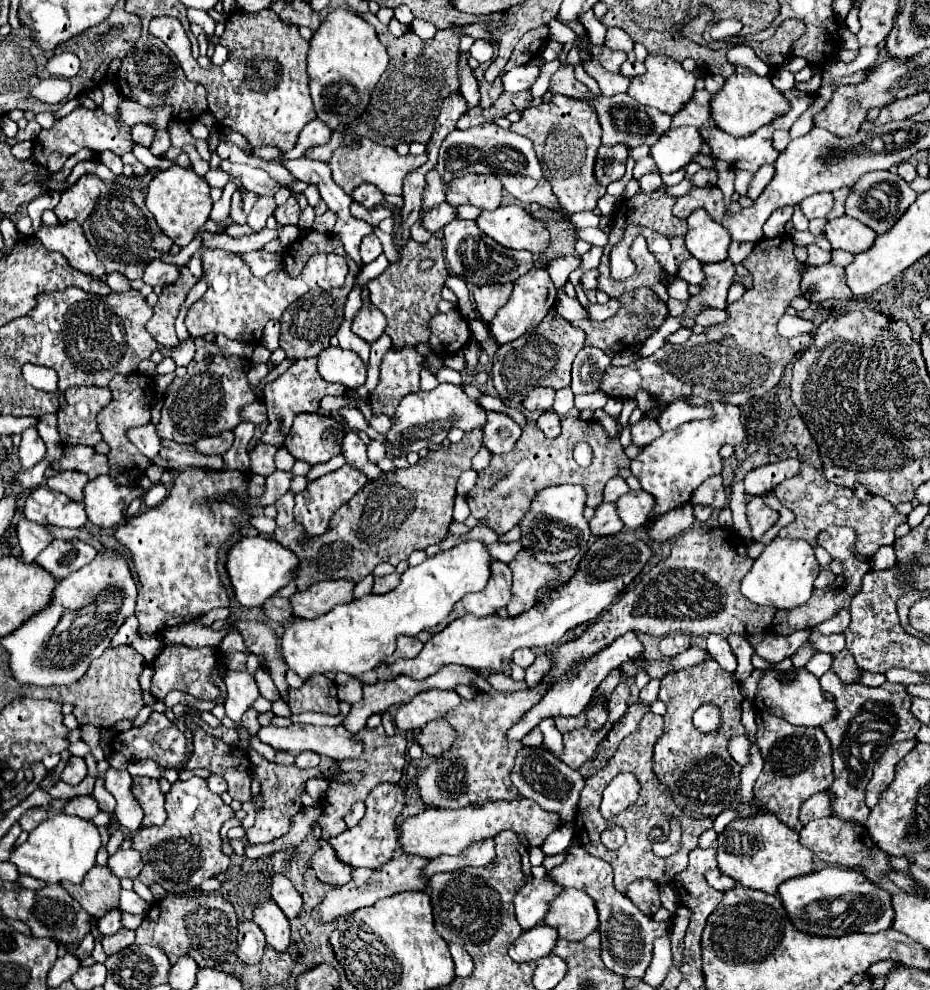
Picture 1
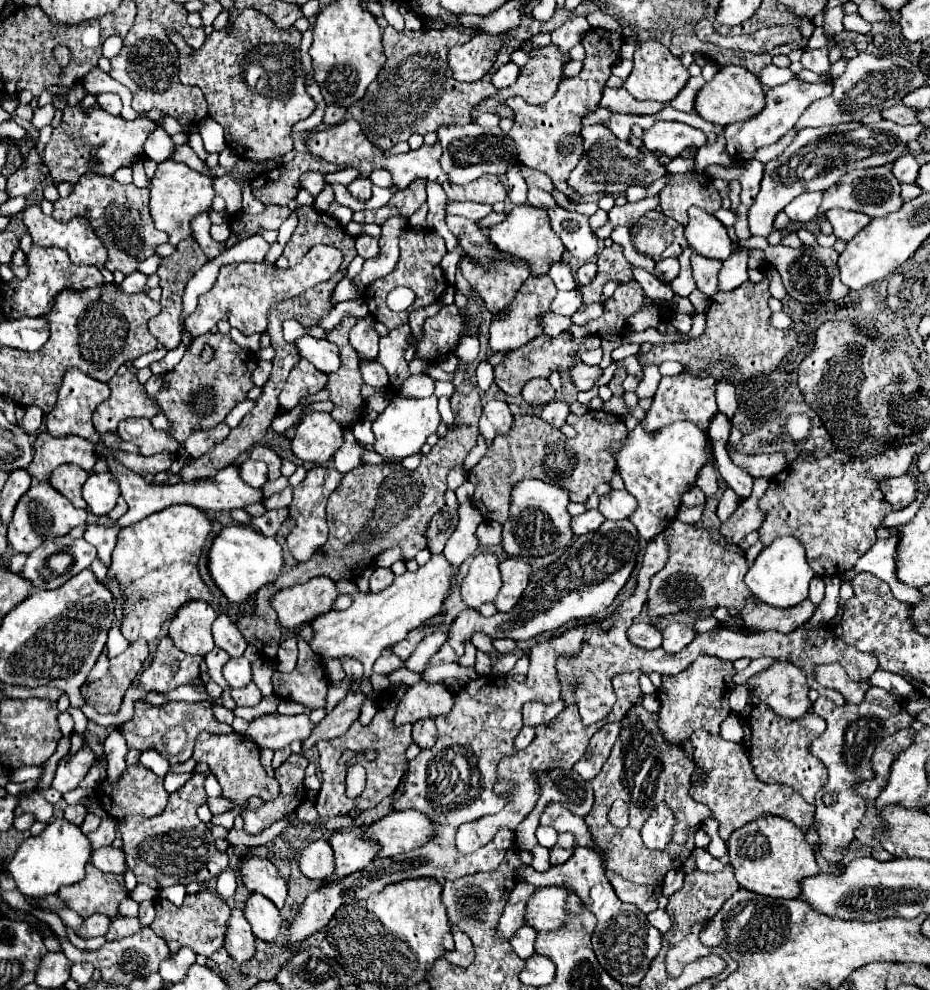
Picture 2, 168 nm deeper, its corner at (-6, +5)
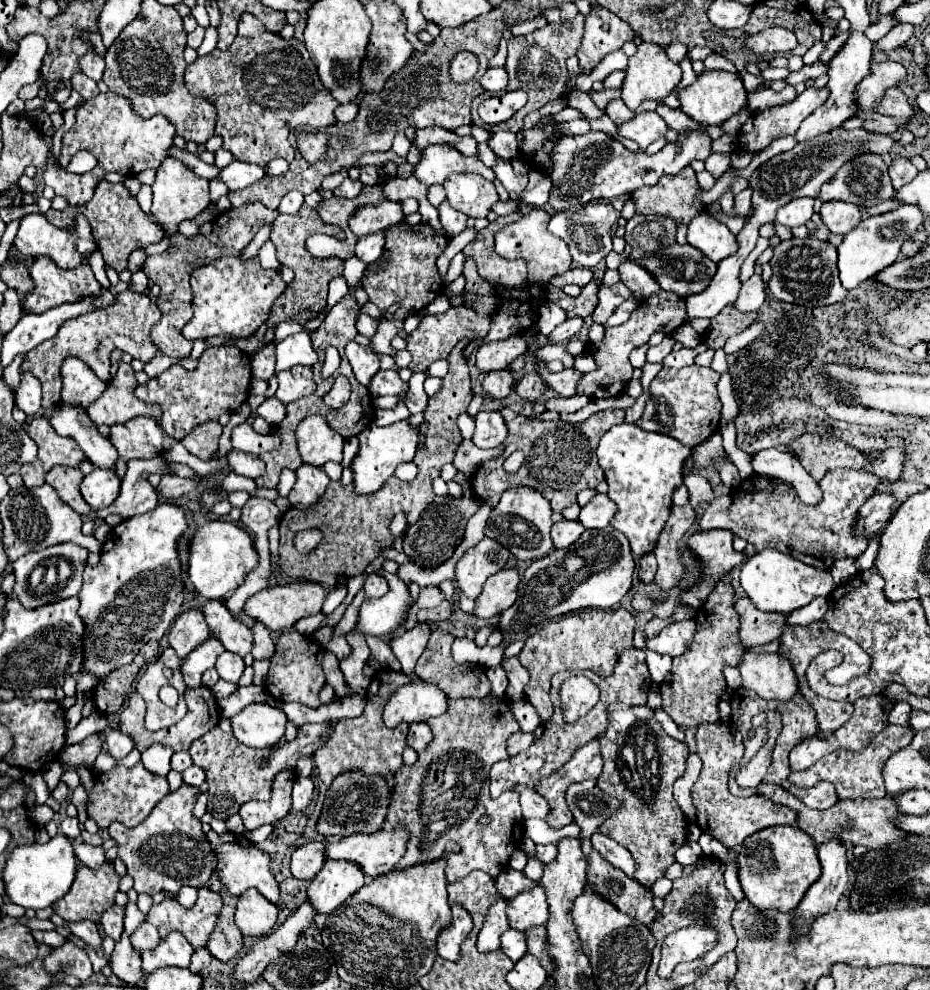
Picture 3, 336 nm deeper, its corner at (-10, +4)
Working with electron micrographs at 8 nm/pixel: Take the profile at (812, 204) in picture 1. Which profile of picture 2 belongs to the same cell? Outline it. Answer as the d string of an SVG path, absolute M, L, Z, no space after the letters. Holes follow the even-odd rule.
M806 191L806 193L798 195L792 203L788 203L784 211L794 221L810 221L818 213L818 207L822 203L822 195L824 195L822 191L816 191L816 193Z

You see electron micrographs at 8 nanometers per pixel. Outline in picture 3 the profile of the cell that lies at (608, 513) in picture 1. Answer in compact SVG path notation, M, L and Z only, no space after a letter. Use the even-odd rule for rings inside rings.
M562 520L562 522L556 522L552 524L552 530L550 530L550 538L552 538L552 544L554 548L568 548L570 544L574 544L574 540L584 532L582 524L578 524L576 520Z

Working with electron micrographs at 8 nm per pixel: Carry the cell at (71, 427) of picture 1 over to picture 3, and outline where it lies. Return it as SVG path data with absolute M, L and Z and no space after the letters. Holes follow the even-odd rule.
M66 358L62 364L62 402L90 406L104 390L106 384L78 358Z

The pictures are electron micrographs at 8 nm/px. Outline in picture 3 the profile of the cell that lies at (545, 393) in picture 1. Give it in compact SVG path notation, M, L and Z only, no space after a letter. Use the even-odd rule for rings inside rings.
M532 372L532 374L520 376L518 382L514 384L514 390L520 398L536 402L548 388L546 388L546 384L542 384L542 378L536 372Z

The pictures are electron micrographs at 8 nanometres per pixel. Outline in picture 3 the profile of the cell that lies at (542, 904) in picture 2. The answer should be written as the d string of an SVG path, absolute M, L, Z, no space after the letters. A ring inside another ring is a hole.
M534 886L526 892L520 892L508 900L506 908L508 924L514 930L526 930L530 926L544 926L548 920L548 910L546 910L546 894L542 886Z

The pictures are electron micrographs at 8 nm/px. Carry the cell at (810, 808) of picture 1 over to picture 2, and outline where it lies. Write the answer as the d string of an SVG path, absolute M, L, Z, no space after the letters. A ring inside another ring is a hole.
M702 729L690 737L690 743L694 747L694 761L708 775L708 781L702 787L690 787L690 795L714 811L714 819L720 821L720 837L724 841L728 841L732 831L740 829L748 821L758 819L760 815L780 815L790 819L800 829L808 829L814 823L816 807L806 803L798 793L792 791L792 787L770 785L754 775L754 767L750 765L744 745L724 741L720 735L710 735Z

